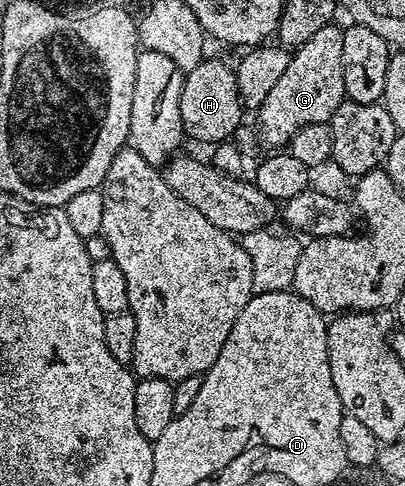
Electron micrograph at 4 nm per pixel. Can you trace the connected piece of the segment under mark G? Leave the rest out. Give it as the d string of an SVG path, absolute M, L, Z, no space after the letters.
M332 24L320 28L310 40L305 40L291 55L289 68L277 80L276 86L265 96L257 111L259 117L258 141L267 148L283 148L305 124L330 123L333 112L347 98L345 72L341 64L343 30Z

